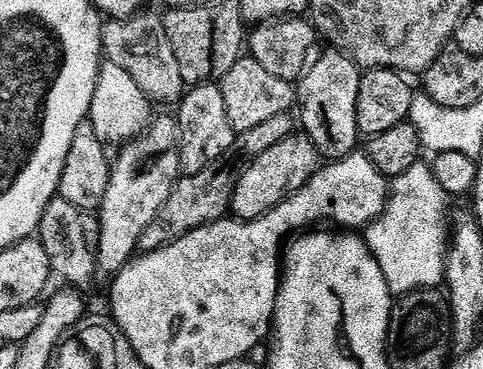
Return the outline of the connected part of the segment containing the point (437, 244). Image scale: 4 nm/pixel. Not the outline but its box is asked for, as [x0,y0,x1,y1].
[364,160,448,295]

